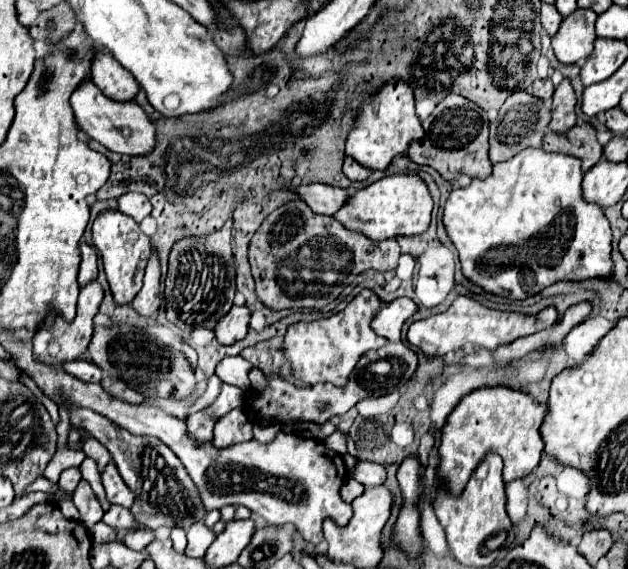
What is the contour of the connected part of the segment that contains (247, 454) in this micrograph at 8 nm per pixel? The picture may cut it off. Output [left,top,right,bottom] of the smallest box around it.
[17,345,351,545]

